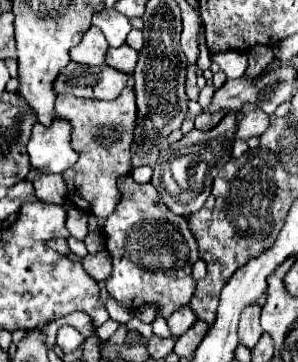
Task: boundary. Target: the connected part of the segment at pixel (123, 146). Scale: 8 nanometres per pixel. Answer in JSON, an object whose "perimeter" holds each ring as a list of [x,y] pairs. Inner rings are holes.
{"perimeter":[[[125,87],[125,91],[113,101],[81,99],[69,93],[59,93],[53,115],[71,123],[71,147],[79,155],[77,163],[63,173],[67,201],[99,219],[109,217],[117,207],[117,199],[121,199],[115,181],[119,175],[131,171],[129,149],[133,143],[133,131],[137,127],[137,105],[133,89]]]}

